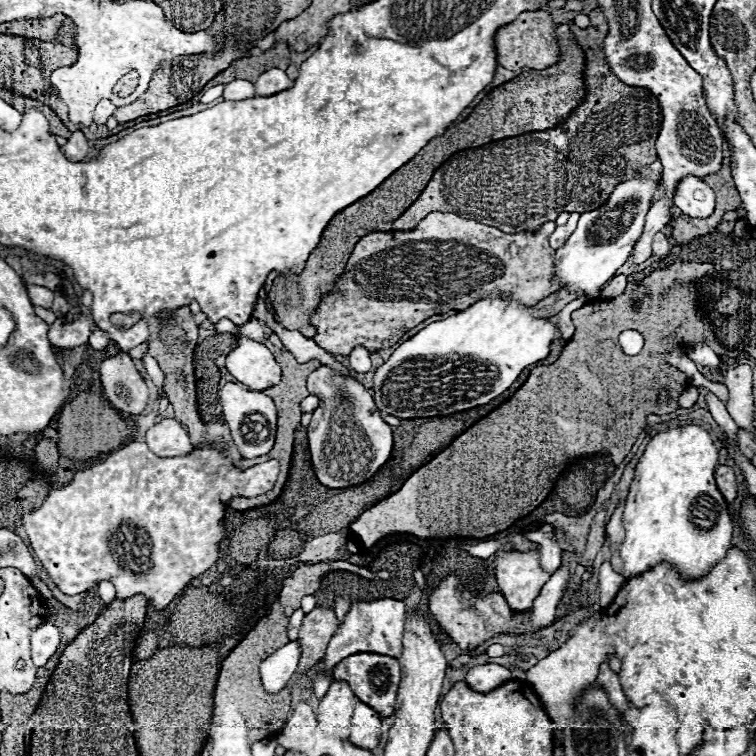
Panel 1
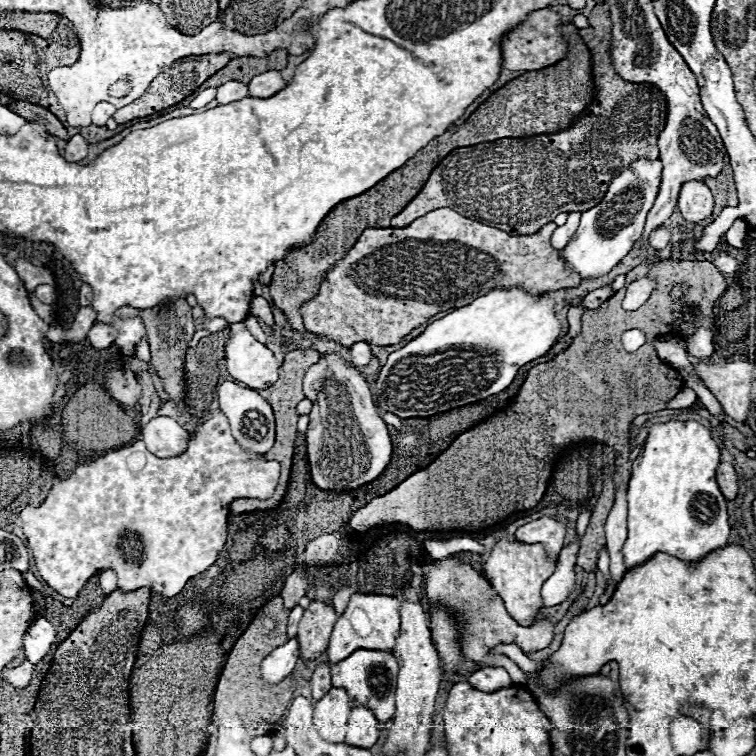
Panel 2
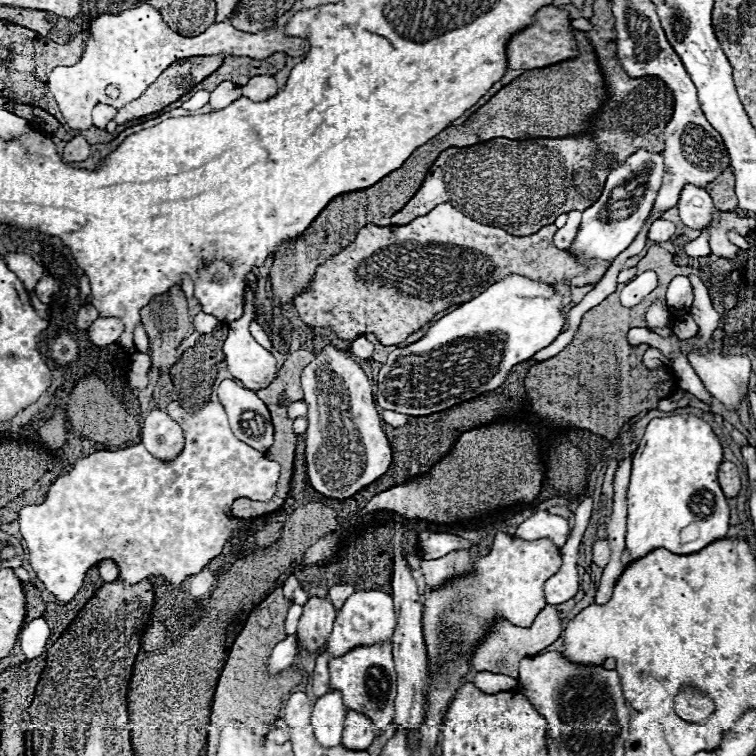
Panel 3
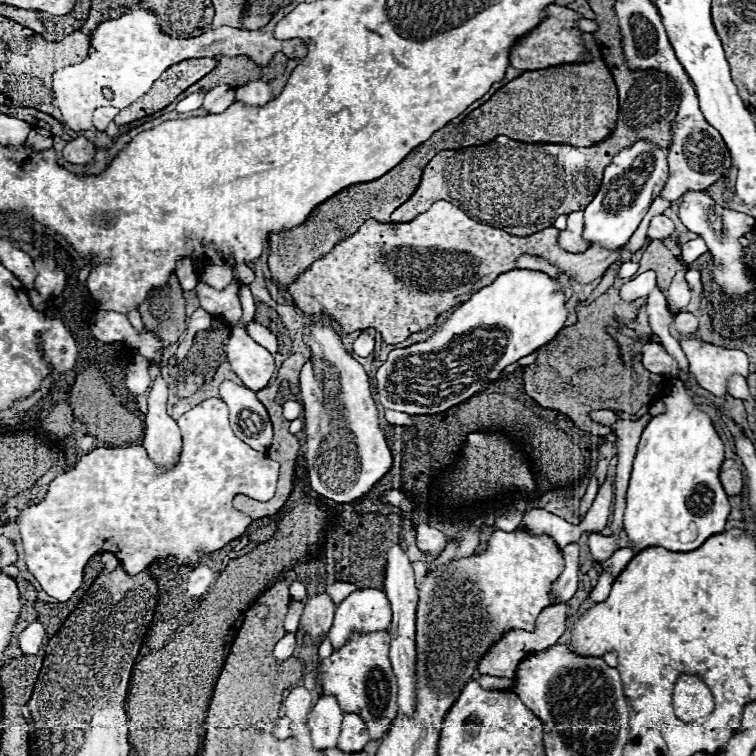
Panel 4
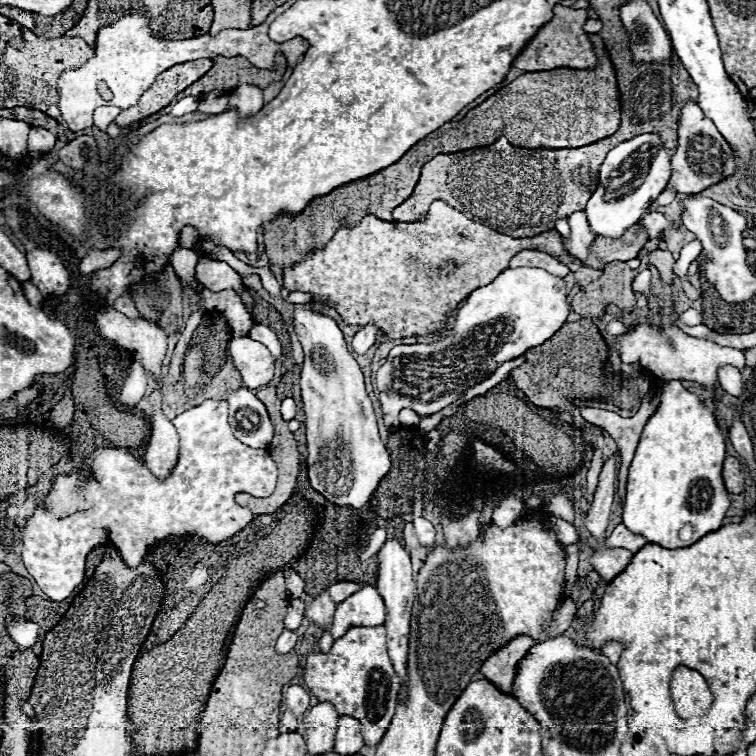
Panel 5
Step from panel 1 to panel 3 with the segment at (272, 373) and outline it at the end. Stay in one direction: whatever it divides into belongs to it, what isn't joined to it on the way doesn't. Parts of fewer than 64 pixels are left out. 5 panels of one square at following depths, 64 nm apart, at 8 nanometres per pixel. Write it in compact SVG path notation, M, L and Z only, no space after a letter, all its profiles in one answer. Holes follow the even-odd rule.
M246 288L246 296L244 296L244 314L242 318L234 320L230 326L230 332L228 332L228 338L224 342L224 356L226 356L226 364L228 364L228 370L232 372L234 378L242 380L246 388L250 390L260 390L260 388L266 388L274 378L276 378L276 358L266 350L262 348L248 332L248 326L256 317L256 310L254 304L254 294L250 288Z

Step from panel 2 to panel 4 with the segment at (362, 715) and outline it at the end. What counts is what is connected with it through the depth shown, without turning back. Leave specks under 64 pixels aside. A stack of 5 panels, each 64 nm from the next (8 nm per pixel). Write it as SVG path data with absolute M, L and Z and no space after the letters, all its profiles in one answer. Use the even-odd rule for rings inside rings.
M346 714L340 728L338 748L342 752L360 752L368 742L370 738L366 732L366 724L356 714Z

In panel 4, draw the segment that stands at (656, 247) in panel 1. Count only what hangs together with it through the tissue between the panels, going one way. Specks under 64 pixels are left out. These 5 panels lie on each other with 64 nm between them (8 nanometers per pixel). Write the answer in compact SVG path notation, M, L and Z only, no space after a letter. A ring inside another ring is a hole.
M658 214L650 220L650 224L654 224L654 240L664 240L666 236L670 236L674 232L674 224L670 218L666 218L664 214Z

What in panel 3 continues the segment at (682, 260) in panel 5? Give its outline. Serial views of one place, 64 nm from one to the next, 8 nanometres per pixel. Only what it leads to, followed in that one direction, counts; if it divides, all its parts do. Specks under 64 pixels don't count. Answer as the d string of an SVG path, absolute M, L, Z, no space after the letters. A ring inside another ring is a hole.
M704 230L696 240L688 242L688 244L684 246L684 252L686 252L690 258L700 258L700 256L710 254L710 246L708 246L708 232Z

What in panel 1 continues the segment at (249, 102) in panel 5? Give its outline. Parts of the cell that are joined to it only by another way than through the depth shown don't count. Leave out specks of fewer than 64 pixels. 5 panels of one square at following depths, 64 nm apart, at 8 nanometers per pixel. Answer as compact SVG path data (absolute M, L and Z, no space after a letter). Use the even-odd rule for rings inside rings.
M272 68L258 76L258 80L254 82L254 90L258 96L272 96L276 92L288 90L292 84L294 84L294 80L290 80L284 70Z

